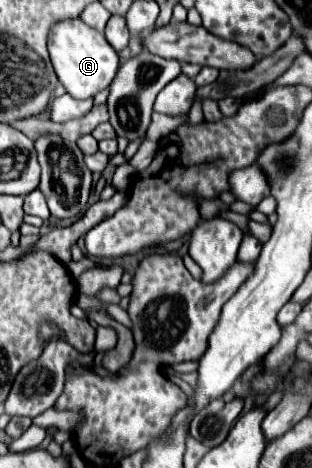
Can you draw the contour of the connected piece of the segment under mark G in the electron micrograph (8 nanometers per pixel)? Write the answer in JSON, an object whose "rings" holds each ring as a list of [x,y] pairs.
{"rings":[[[80,18],[56,24],[48,38],[48,52],[58,80],[62,82],[66,92],[76,100],[94,98],[98,92],[108,88],[120,66],[120,58],[104,38],[104,34],[86,26]]]}

